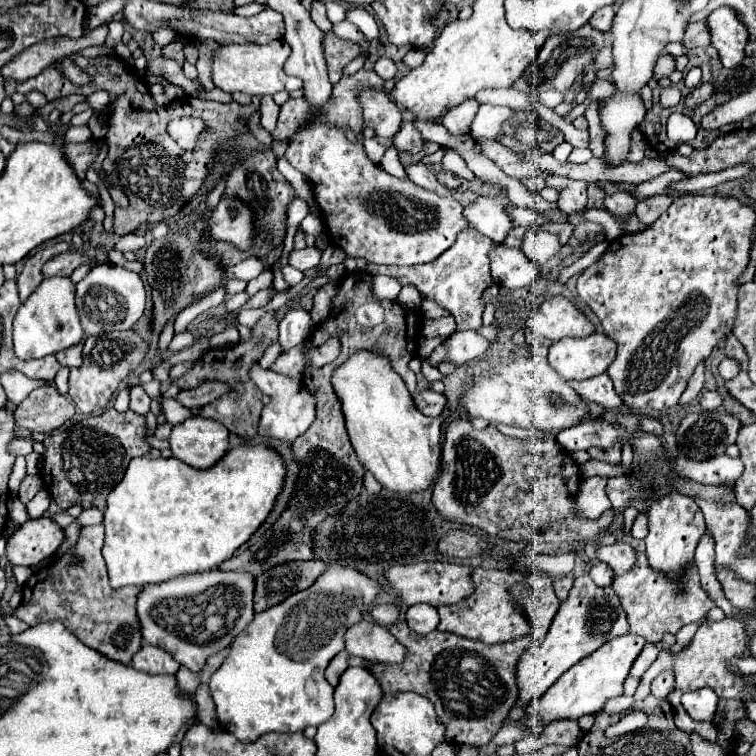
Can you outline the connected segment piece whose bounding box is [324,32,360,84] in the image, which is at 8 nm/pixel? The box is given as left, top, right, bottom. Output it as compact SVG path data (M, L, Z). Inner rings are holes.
M328 32L324 38L324 54L326 54L326 62L328 62L330 82L336 84L342 76L344 66L360 56L360 46L350 40L338 38L334 32Z

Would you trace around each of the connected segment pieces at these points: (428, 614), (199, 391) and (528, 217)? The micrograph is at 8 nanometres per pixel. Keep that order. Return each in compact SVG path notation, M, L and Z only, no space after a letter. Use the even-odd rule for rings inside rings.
M416 604L406 610L406 624L416 634L430 634L438 626L438 614L434 606Z
M216 380L216 382L204 382L204 384L200 384L200 386L192 388L192 390L182 390L182 392L176 396L176 400L178 400L180 404L188 406L190 410L200 410L200 408L204 408L206 404L218 400L220 396L224 396L224 394L228 394L228 392L232 392L232 388L230 388L228 384Z
M518 208L512 210L512 218L516 218L516 226L526 226L526 224L532 224L534 222L534 212L526 210L526 208Z

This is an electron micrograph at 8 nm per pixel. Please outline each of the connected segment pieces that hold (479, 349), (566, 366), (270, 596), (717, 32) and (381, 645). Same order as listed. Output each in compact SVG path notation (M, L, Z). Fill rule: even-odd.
M456 330L448 342L440 344L434 354L428 358L432 366L438 366L442 360L450 360L454 364L466 364L474 358L484 356L484 352L490 348L490 342L480 336L476 330L468 330L468 332L460 332Z
M602 332L586 338L562 338L550 346L548 362L566 380L586 380L608 370L616 348L616 342Z
M306 560L306 562L286 562L262 572L256 578L254 588L256 612L268 610L284 602L288 596L310 588L324 570L326 570L324 562Z
M718 8L706 18L706 26L710 32L710 44L718 50L720 62L724 68L736 68L742 62L742 52L748 42L748 34L744 34L744 26L732 10Z
M360 620L348 628L344 642L348 654L370 662L400 662L400 658L404 658L404 646L400 646L384 626L372 620Z

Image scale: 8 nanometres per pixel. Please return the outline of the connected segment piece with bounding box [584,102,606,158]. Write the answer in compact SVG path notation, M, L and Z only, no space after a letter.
M590 102L588 110L584 112L584 116L588 118L588 124L590 124L590 150L596 158L602 158L602 152L604 152L604 138L606 138L606 130L602 130L600 126L600 116L596 114L596 108L594 104Z

